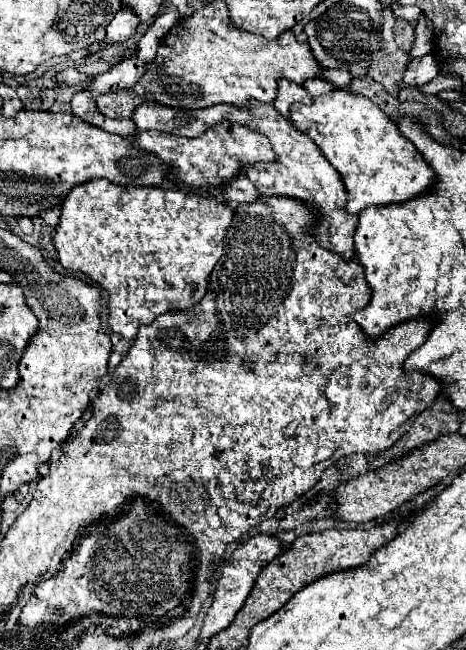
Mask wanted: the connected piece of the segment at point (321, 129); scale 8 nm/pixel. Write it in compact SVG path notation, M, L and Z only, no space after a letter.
M335 89L315 97L313 105L293 105L291 123L315 141L325 159L337 169L347 191L345 211L357 215L369 205L391 205L425 195L435 185L435 171L427 167L415 145L367 97Z

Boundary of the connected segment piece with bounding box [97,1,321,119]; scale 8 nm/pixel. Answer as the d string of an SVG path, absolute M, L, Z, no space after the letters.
M213 1L205 7L205 15L195 13L193 17L181 19L163 39L157 49L157 57L153 63L147 65L145 75L141 77L141 87L147 89L145 95L131 93L129 89L99 95L97 97L97 109L111 119L129 119L135 105L143 101L155 101L161 105L177 107L177 109L203 109L213 107L219 103L227 103L239 109L249 109L249 101L261 101L261 103L273 103L277 97L277 79L289 79L297 85L303 85L307 79L319 77L321 65L311 53L309 43L299 43L293 35L293 31L285 31L275 41L267 41L265 37L243 33L239 29L231 29L231 21L227 21L227 5L223 1Z

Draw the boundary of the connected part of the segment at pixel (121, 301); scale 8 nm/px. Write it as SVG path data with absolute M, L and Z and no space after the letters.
M99 178L71 189L63 201L53 243L61 265L69 273L85 273L109 293L111 331L125 339L135 339L141 325L169 311L191 309L205 295L209 275L223 255L223 239L231 227L231 219L233 213L227 205L219 205L215 199L207 199L199 193L187 197L175 187L126 187Z

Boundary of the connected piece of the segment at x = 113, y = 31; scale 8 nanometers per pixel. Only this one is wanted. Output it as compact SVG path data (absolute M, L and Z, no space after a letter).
M121 9L121 11L113 17L113 21L109 23L105 39L103 39L101 43L93 43L93 45L89 47L89 55L103 51L107 45L115 45L115 43L121 43L121 41L129 39L129 37L135 33L137 25L139 25L139 17L135 17L135 13L131 13L129 9Z

